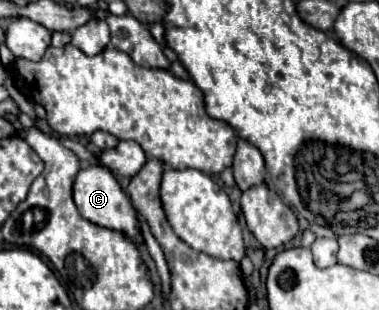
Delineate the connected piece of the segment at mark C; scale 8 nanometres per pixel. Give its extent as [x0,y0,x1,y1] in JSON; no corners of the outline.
[74,165,142,243]

